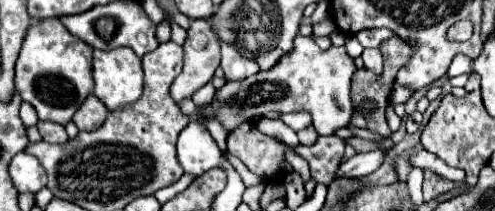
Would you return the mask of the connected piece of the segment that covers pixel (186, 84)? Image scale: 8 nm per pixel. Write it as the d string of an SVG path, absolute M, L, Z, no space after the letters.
M204 19L192 21L184 43L184 67L182 73L170 85L170 97L174 103L190 99L206 81L212 79L220 65L220 41Z

